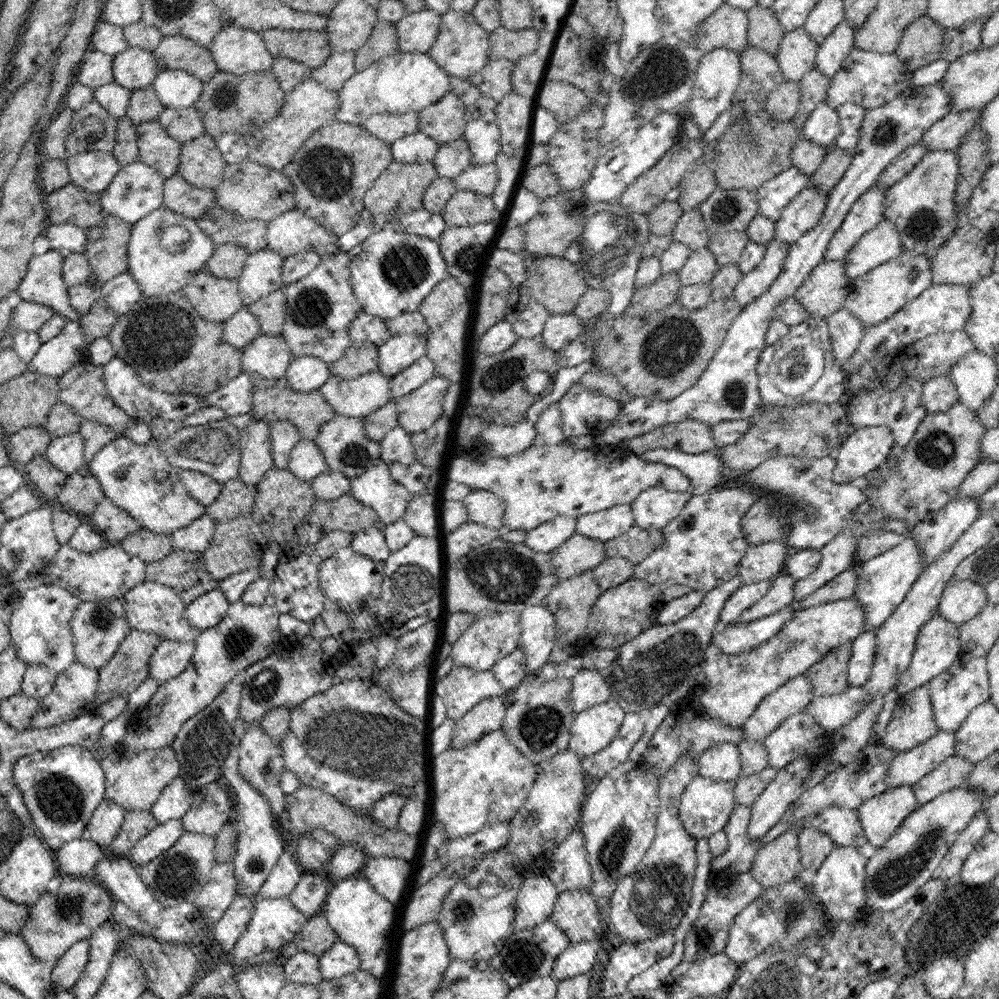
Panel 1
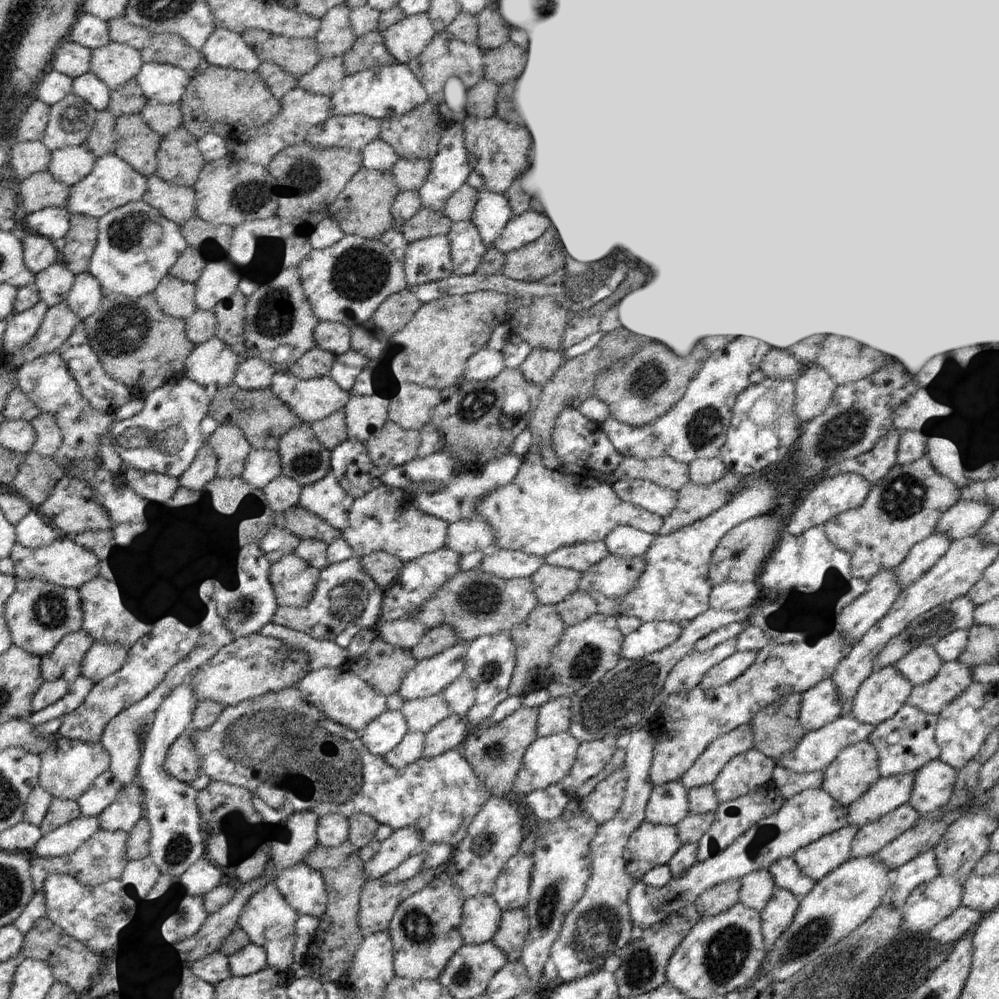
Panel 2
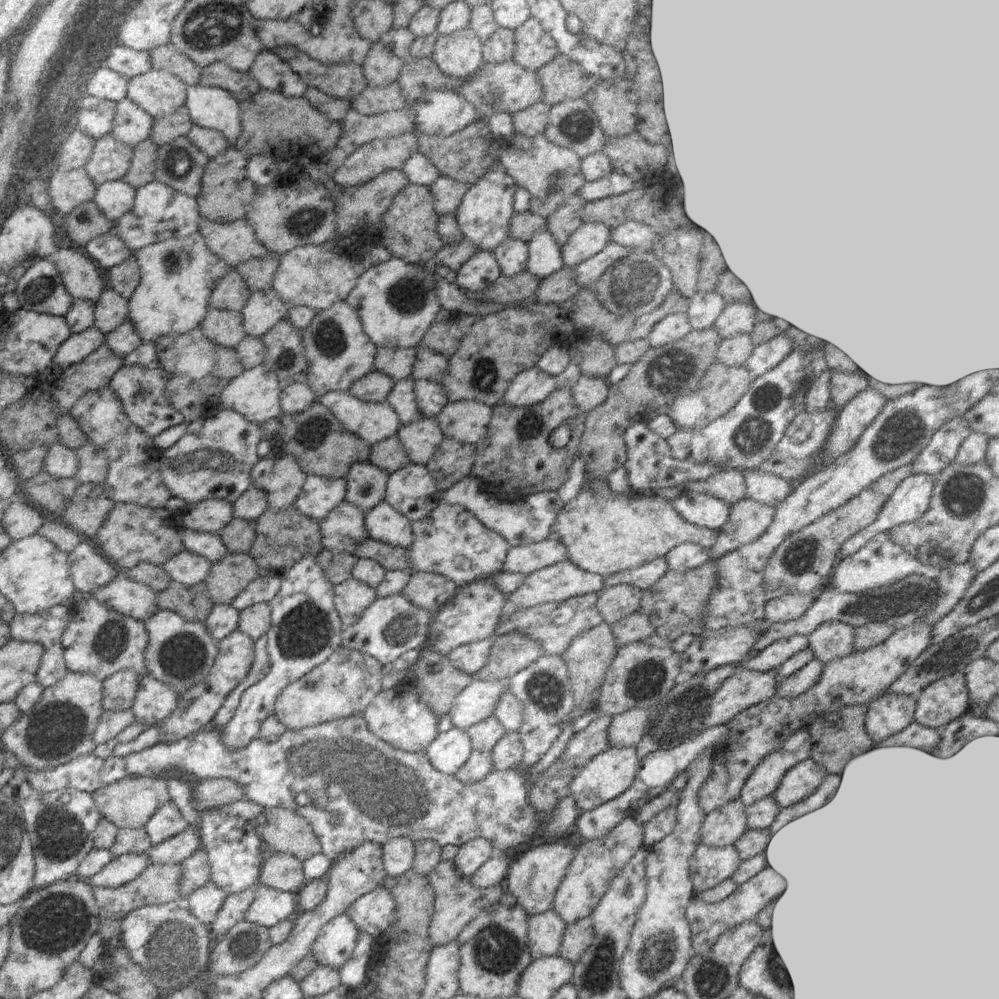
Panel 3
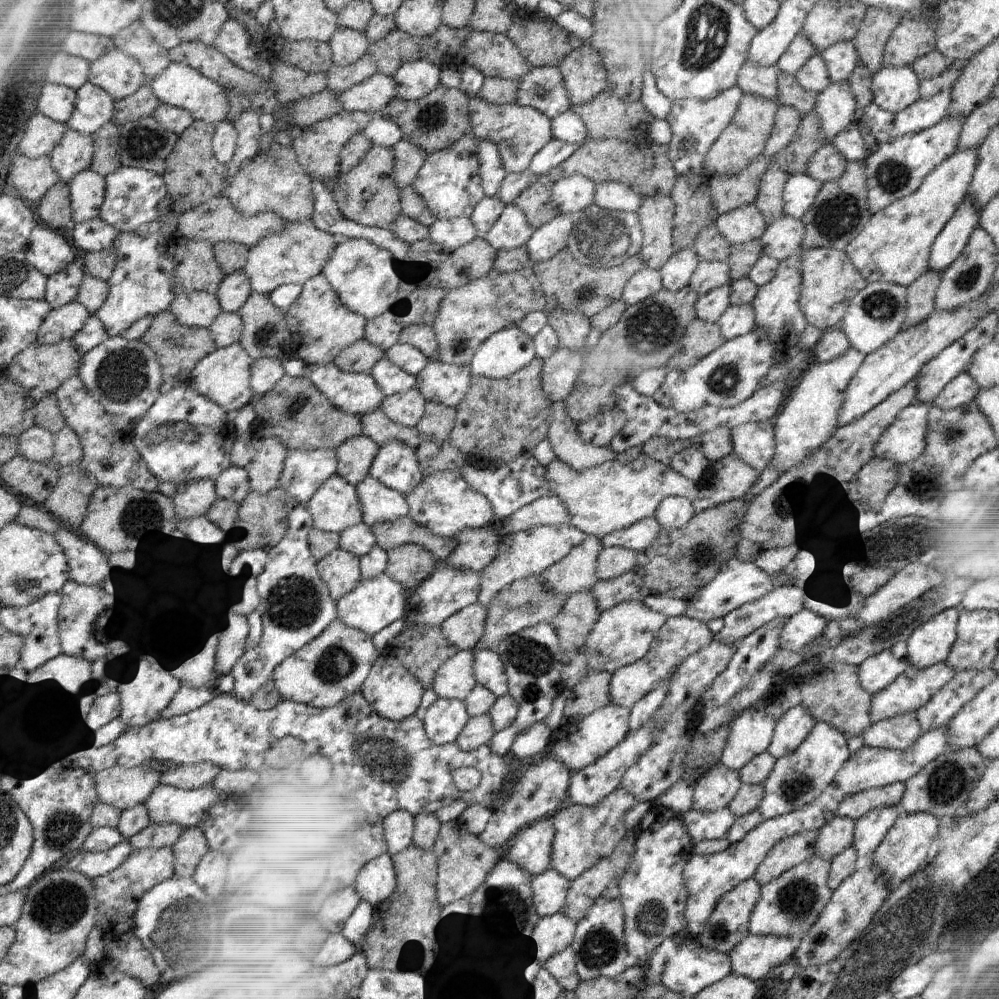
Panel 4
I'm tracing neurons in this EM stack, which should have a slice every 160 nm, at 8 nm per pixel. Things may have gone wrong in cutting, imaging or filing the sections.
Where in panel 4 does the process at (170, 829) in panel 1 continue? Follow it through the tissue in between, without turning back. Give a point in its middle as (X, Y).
(93, 865)

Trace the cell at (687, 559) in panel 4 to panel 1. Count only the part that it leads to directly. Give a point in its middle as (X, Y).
(636, 545)

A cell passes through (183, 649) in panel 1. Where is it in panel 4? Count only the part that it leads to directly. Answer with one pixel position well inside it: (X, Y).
(146, 690)

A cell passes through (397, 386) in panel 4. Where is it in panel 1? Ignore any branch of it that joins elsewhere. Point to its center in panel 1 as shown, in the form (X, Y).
(399, 354)

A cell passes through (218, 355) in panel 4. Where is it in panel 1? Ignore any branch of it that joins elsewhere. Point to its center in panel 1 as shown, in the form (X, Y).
(268, 355)

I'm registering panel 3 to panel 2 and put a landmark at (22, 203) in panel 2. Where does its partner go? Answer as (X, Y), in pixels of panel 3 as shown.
(70, 233)

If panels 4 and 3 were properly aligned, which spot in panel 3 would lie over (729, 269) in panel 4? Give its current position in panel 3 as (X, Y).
(756, 316)

